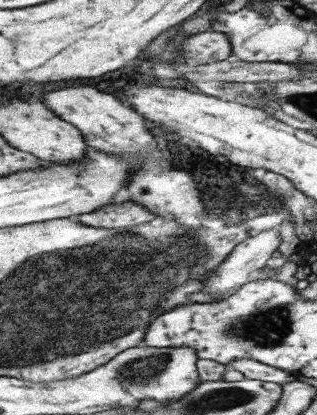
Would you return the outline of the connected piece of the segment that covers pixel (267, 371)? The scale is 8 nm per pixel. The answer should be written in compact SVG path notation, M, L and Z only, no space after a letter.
M250 358L242 360L234 360L234 363L226 365L244 375L249 380L262 380L268 383L280 384L282 386L299 381L299 376L286 372L286 370L278 369Z

